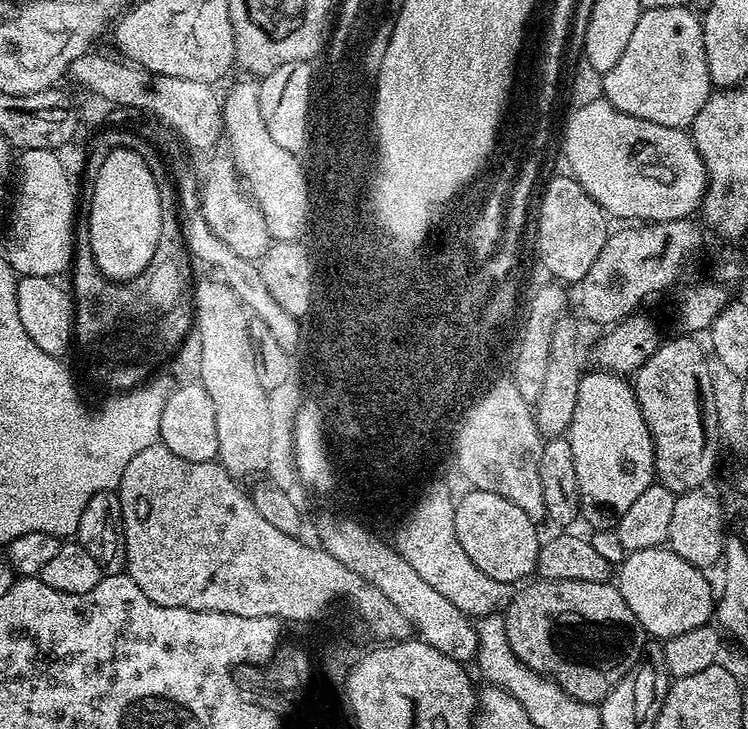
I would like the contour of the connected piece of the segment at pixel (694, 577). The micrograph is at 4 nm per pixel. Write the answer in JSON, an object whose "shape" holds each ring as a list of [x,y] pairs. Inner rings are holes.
{"shape":[[[661,546],[627,553],[618,568],[618,587],[645,633],[652,638],[667,638],[686,634],[686,630],[700,628],[713,619],[714,588],[704,576],[701,569],[678,558],[671,548]]]}

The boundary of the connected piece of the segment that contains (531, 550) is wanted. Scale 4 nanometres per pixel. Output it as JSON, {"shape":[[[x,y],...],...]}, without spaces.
{"shape":[[[482,489],[468,490],[458,502],[454,526],[462,548],[468,558],[482,570],[482,574],[498,578],[498,582],[515,585],[527,581],[535,573],[542,543],[542,536],[536,533],[537,521],[532,520],[522,506],[510,499]]]}

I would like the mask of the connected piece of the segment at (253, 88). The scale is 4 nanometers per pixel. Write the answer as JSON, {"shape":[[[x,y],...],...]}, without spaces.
{"shape":[[[244,78],[241,84],[236,84],[229,94],[228,100],[223,101],[224,132],[227,133],[227,141],[232,142],[232,153],[230,159],[240,174],[240,179],[252,201],[262,210],[262,218],[266,218],[266,226],[270,234],[277,241],[298,241],[301,229],[304,229],[305,215],[305,192],[304,180],[301,179],[302,168],[300,168],[294,154],[287,151],[283,143],[266,126],[262,118],[262,102],[260,101],[260,85],[255,79]]]}

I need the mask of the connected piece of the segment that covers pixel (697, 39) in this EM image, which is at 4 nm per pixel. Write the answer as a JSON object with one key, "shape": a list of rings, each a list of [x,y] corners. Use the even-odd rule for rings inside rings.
{"shape":[[[688,6],[643,9],[638,18],[638,26],[634,26],[634,34],[630,37],[630,43],[626,45],[622,58],[618,58],[614,70],[603,73],[603,99],[610,101],[620,112],[630,114],[634,118],[658,122],[658,126],[687,129],[694,122],[694,118],[698,118],[698,110],[706,106],[709,96],[714,91],[706,62],[702,20],[695,14],[697,15]]]}

